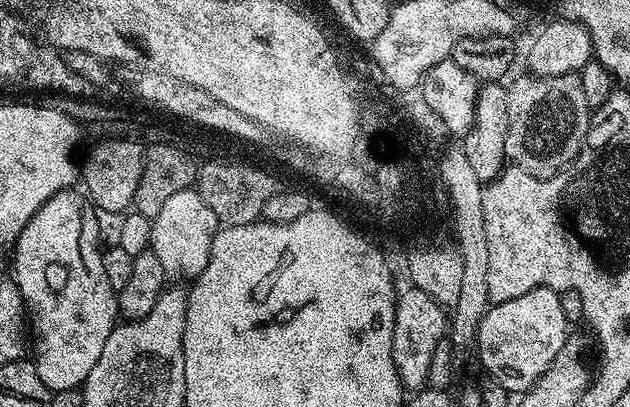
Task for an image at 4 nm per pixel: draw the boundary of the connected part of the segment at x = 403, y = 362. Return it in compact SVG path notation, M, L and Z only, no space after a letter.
M405 287L396 297L394 310L394 338L392 339L392 357L398 370L398 378L405 389L420 390L427 385L430 374L430 358L434 358L434 349L438 342L446 338L450 320L445 305L438 303L421 288Z

